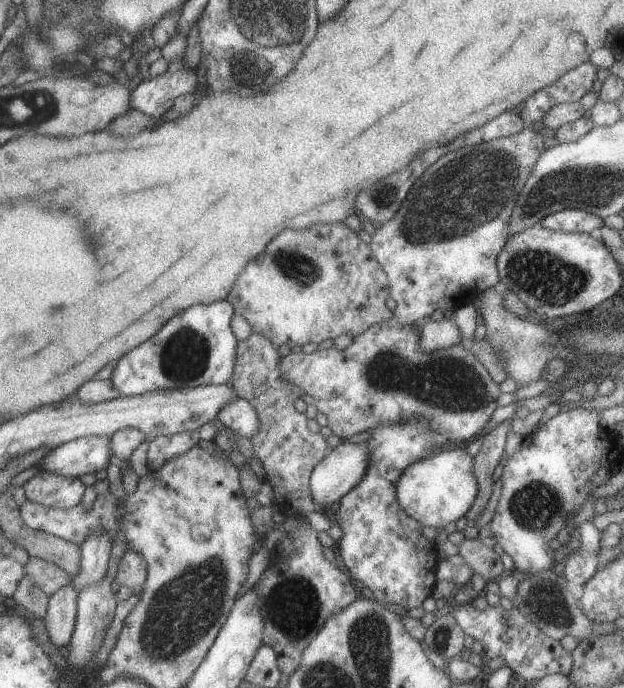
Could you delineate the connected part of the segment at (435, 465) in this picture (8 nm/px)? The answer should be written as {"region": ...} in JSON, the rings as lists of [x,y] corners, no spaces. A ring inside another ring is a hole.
{"region":[[[465,448],[441,450],[411,463],[396,480],[398,505],[421,527],[443,528],[464,516],[475,500],[478,484],[472,473],[473,457]]]}

